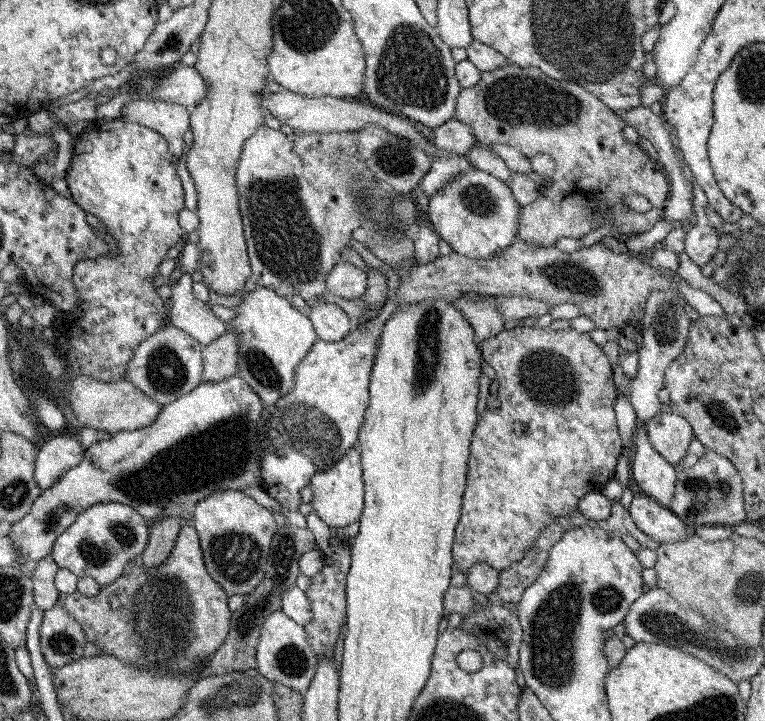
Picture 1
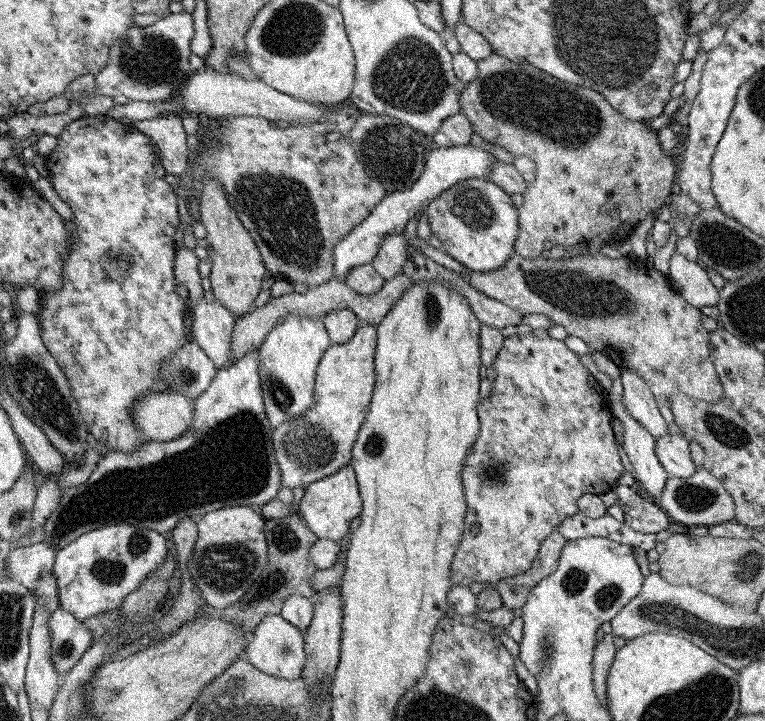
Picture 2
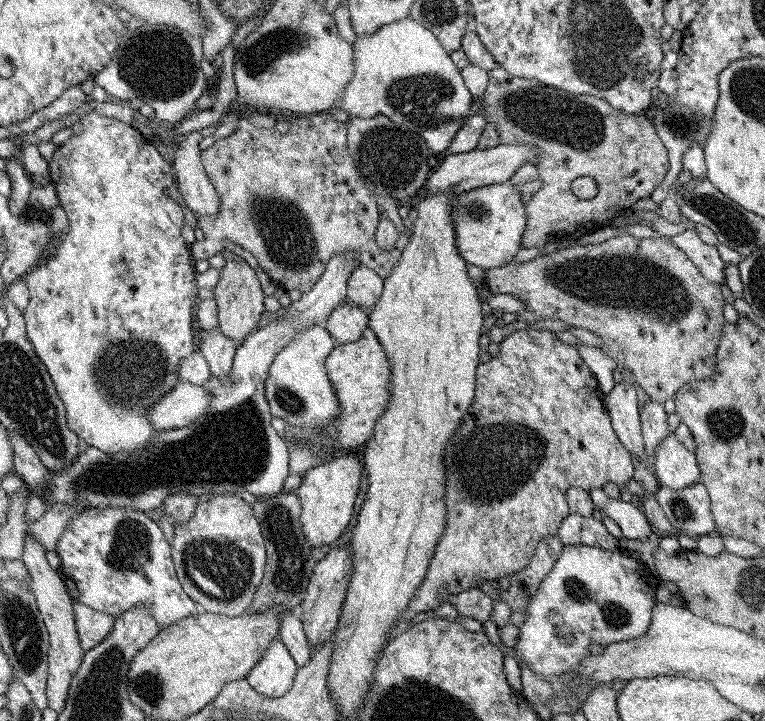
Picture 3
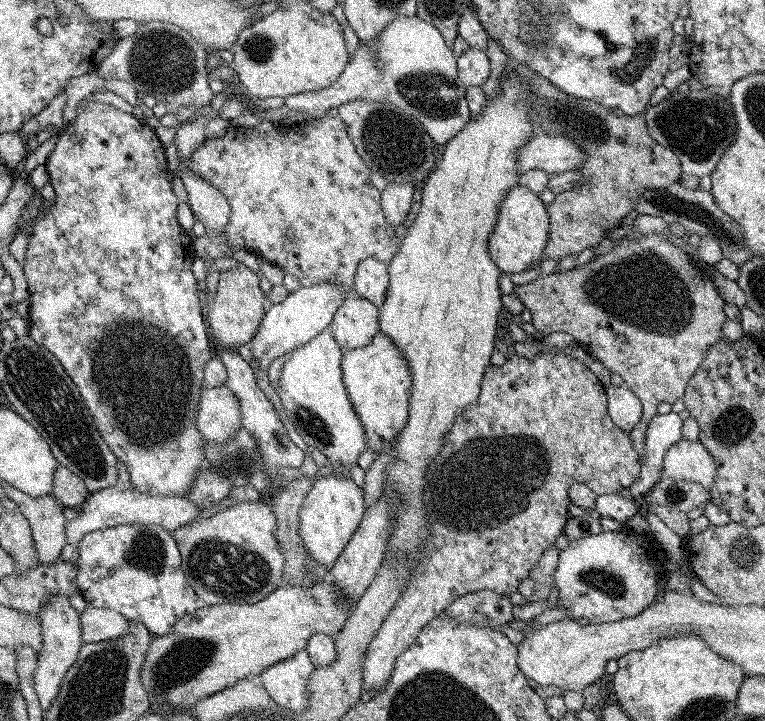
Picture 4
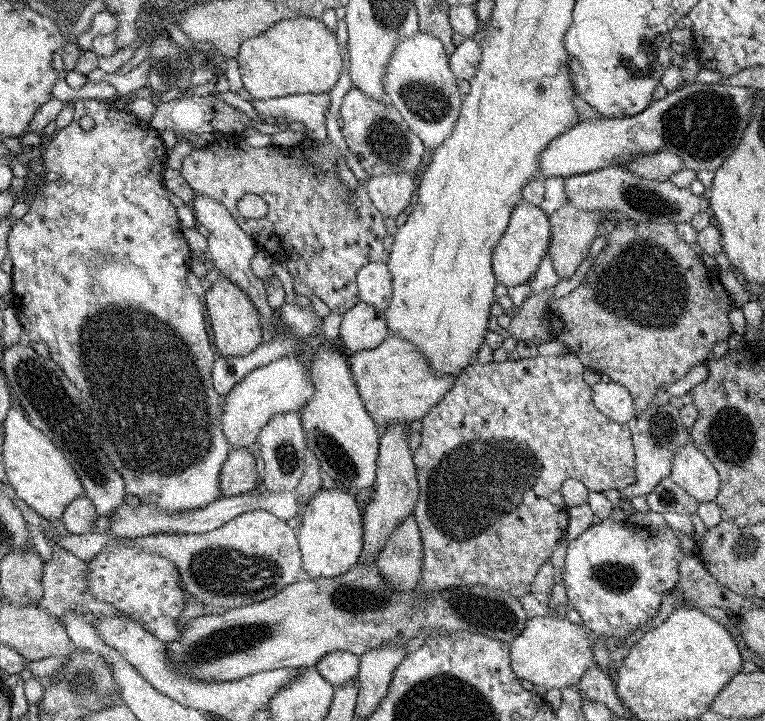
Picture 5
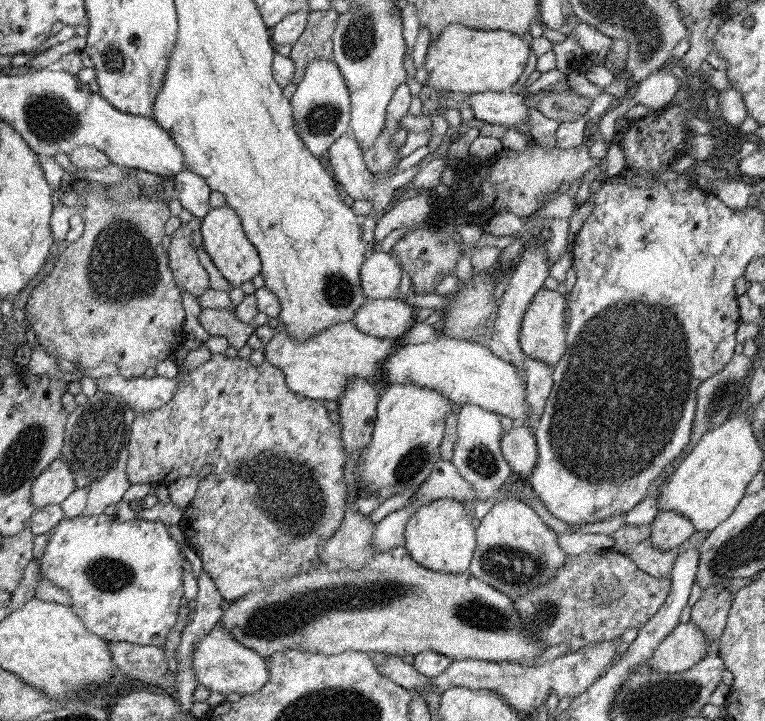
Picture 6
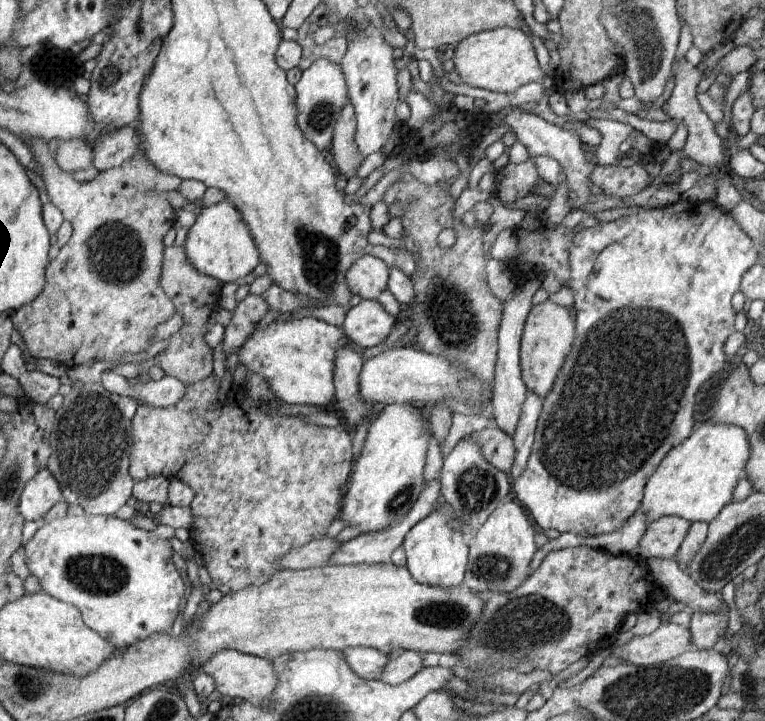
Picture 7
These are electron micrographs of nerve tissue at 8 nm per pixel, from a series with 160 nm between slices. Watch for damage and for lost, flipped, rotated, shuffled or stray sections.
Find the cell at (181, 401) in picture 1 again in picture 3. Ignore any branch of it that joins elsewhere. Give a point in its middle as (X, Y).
(229, 449)

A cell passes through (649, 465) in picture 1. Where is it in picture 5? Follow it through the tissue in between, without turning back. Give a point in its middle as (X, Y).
(612, 399)

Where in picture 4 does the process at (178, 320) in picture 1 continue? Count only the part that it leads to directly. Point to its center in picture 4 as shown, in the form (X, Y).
(258, 415)

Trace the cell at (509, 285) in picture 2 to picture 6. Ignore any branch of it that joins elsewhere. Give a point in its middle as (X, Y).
(115, 299)

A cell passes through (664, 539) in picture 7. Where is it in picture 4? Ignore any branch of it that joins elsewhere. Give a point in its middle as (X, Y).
(70, 491)

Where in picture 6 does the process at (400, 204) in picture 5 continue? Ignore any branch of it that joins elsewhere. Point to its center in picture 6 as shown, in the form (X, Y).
(348, 172)

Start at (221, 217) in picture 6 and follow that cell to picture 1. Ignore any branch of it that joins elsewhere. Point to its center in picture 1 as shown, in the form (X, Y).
(477, 214)

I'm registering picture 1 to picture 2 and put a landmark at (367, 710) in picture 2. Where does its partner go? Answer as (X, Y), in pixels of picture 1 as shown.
(369, 715)

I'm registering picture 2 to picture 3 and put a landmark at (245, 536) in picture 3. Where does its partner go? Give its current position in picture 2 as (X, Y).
(252, 541)

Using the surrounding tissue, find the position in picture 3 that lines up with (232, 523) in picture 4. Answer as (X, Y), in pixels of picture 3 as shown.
(220, 522)

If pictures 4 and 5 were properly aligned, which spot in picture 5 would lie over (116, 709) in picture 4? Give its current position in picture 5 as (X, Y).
(101, 706)

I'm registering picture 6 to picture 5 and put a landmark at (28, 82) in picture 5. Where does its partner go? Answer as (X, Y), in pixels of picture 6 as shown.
(738, 68)

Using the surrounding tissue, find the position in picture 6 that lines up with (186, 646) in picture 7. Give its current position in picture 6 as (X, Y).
(180, 646)

